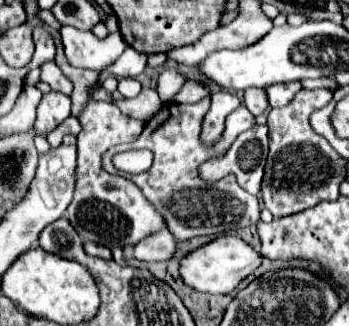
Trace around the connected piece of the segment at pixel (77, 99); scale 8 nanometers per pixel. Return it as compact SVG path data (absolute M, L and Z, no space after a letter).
M52 34L52 38L56 42L56 58L54 60L56 60L58 68L62 70L62 74L74 84L74 90L72 90L72 114L76 116L78 110L82 110L82 106L86 106L90 90L96 86L100 74L92 72L92 70L74 70L74 68L70 68L68 62L66 62L66 56L64 56L60 34Z

